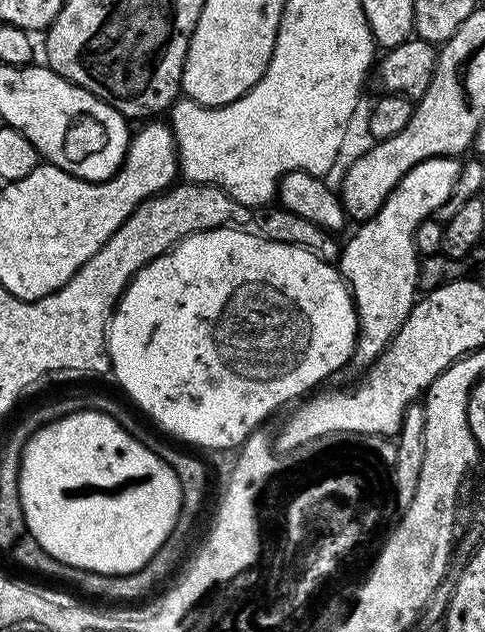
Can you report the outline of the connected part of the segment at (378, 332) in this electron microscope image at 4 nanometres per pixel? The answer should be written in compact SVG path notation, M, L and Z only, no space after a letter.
M437 156L420 162L400 180L396 190L392 190L378 213L369 220L361 221L354 237L347 244L341 245L340 271L350 286L358 311L358 346L354 349L353 359L359 360L362 366L369 366L378 359L378 355L388 347L392 337L398 333L400 326L414 309L414 291L418 288L418 260L420 261L418 243L414 241L414 236L420 225L431 219L440 206L444 206L448 194L452 194L452 186L456 186L456 178L460 178L462 165L461 159L452 156Z

